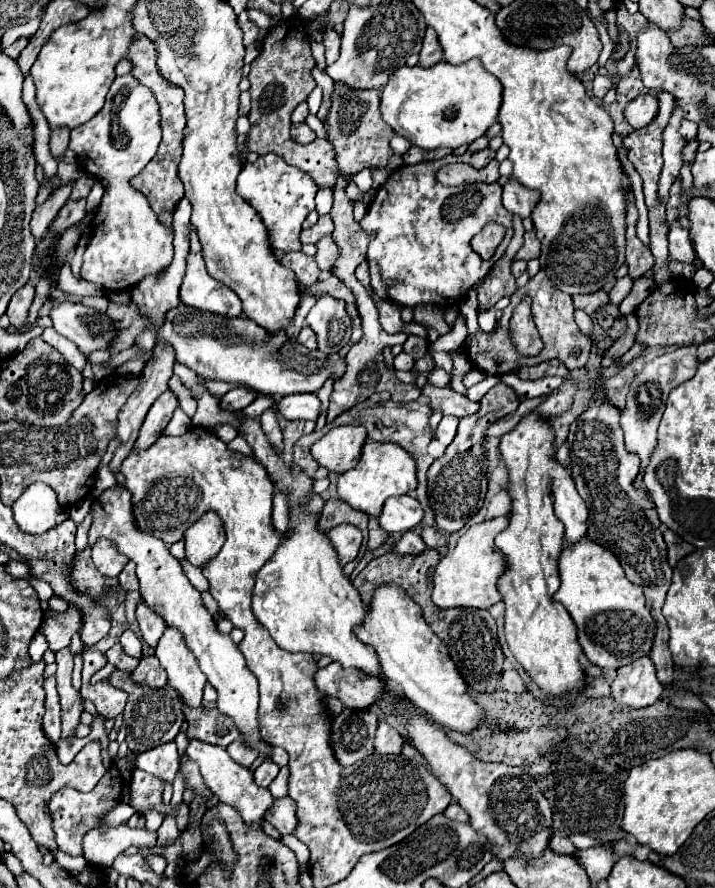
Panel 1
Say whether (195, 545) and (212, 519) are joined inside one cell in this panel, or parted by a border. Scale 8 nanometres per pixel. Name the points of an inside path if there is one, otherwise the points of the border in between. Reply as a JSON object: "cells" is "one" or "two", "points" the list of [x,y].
{"cells":"one","points":[[203,532]]}

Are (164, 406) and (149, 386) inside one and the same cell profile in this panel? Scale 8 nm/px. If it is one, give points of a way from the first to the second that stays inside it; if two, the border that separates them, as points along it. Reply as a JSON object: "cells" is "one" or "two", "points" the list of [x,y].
{"cells":"two","points":[[134,449],[135,441],[138,439],[140,428],[146,419],[148,410],[158,399],[158,396],[161,396],[169,389]]}

